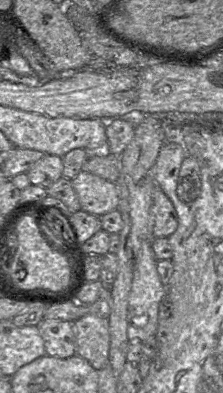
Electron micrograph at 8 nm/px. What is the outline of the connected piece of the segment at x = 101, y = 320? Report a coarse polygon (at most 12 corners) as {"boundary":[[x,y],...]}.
{"boundary":[[108,318],[73,322],[76,354],[97,371],[109,365]]}

